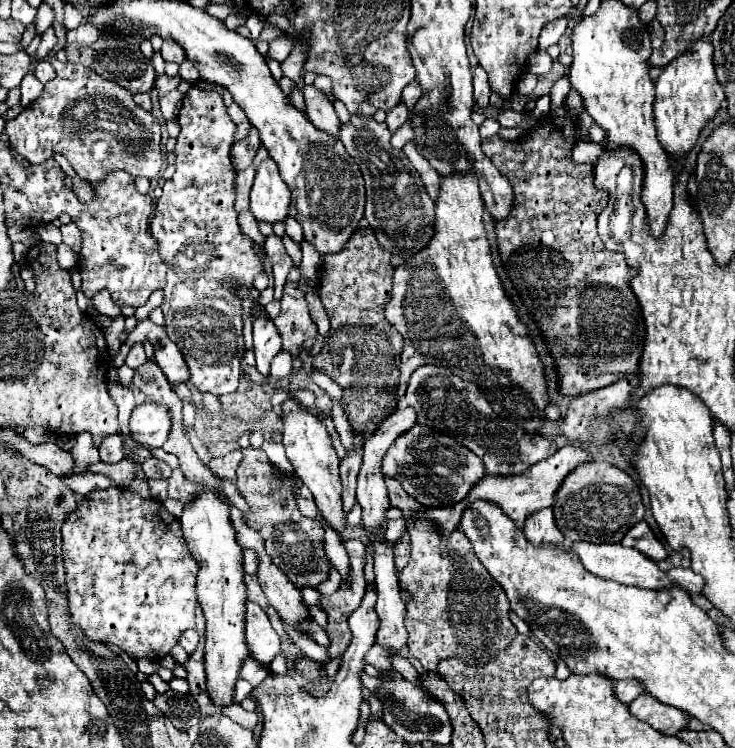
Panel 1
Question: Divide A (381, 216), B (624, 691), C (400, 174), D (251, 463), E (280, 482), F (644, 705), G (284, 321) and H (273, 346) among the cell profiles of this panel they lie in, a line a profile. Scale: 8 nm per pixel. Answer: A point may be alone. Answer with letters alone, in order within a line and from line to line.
A C
B
D E
F
G
H

